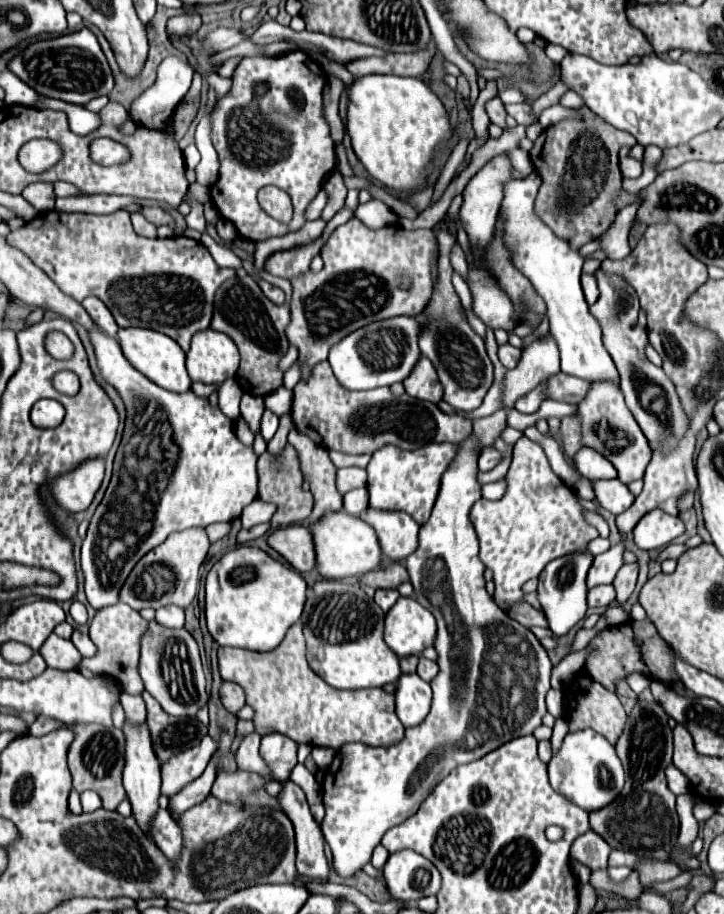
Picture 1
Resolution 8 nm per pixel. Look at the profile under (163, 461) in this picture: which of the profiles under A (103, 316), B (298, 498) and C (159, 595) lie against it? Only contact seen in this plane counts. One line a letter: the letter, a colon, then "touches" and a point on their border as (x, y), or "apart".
A: touches (106, 332)
B: touches (258, 477)
C: touches (153, 549)

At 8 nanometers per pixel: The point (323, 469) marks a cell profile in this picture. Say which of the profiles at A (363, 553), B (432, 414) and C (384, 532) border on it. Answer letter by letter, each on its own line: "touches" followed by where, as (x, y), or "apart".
A: touches (324, 514)
B: touches (310, 438)
C: apart

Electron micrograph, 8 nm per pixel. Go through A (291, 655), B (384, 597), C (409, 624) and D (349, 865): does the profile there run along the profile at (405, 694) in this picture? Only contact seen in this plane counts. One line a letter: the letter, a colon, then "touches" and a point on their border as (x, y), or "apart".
A: touches (396, 712)
B: apart
C: apart
D: touches (429, 709)

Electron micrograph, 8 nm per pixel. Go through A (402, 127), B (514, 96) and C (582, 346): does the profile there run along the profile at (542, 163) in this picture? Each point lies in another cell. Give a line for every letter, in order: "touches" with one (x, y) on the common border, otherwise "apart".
A: apart
B: apart
C: touches (541, 218)

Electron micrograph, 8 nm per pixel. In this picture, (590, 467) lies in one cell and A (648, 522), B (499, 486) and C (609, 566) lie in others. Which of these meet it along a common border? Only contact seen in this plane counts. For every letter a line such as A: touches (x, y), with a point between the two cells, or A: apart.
A: apart
B: apart
C: apart

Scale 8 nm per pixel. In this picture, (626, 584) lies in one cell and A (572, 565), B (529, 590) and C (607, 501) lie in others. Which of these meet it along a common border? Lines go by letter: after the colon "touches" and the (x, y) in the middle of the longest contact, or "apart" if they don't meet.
A: apart
B: apart
C: apart

